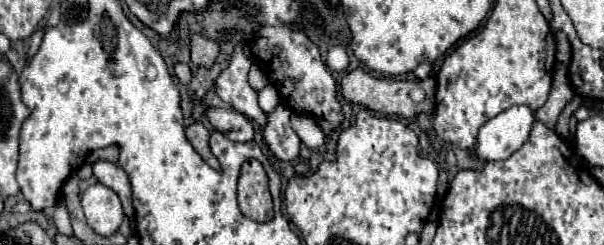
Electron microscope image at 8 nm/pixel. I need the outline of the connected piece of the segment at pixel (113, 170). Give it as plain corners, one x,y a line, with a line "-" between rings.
97,160
93,162
93,174
97,176
97,180
105,186
109,186
111,190
115,190
121,198
123,204
123,212
125,216
133,218
133,204
131,204
131,182
127,172
123,172
123,168
119,168
119,164
115,162
107,162
107,160

